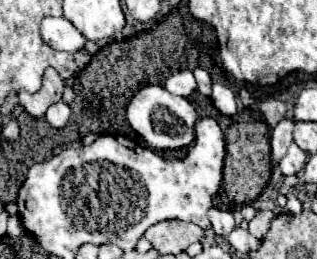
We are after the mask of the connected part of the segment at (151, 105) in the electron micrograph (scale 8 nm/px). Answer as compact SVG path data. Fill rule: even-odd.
M144 86L134 94L126 108L126 118L130 126L146 140L146 144L154 150L168 150L168 148L184 148L194 142L194 124L198 120L198 114L194 106L176 94L170 94L164 86ZM158 108L158 114L156 114Z

